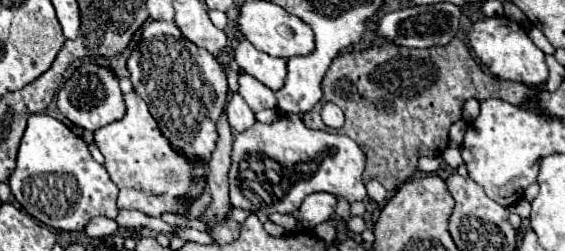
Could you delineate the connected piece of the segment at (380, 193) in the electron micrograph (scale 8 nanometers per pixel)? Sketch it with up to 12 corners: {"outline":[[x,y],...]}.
{"outline":[[376,180],[366,184],[368,198],[382,202],[386,190]]}

